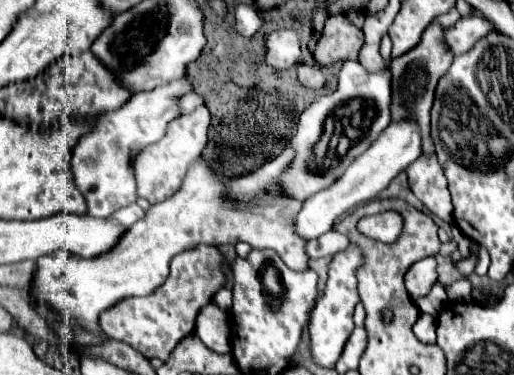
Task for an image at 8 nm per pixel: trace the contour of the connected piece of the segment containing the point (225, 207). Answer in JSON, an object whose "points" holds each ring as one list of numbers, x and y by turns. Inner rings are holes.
{"points":[[287,145,287,149,277,155,275,159,271,159,269,163,261,165,259,169,241,175,239,179,223,179,219,177,215,171,209,169,207,161,203,161,201,157,189,167,181,187,173,193,173,197,151,205,149,211,145,213,145,217,141,221,137,221,135,225,129,227,129,233,125,233,125,241,121,241,121,245,117,245,117,249,113,249,113,253,105,253,105,257,95,257,93,261,85,261,83,257,73,257,73,253,65,253,65,251,57,251,51,253,49,257,41,257,37,259,37,273,31,285,33,295,43,303,49,305,55,311,61,311,65,315,69,315,75,323,83,325,85,329,89,329,91,333,103,335,99,329,99,315,113,307,115,303,127,299,127,297,145,297,151,295,155,289,159,289,163,285,163,281,169,275,169,261,189,249,195,249,197,245,213,245,213,247,221,247,227,243,249,243,253,249,273,249,281,255,281,259,285,261,285,265,289,265,291,269,297,267,307,267,307,255,303,253,301,241,297,241,297,237,293,237,293,217,297,215,299,209,299,201,285,197,279,189,281,183,281,173,291,165,291,161,295,159,295,151,291,145],[271,193,277,199,271,205,261,205,259,197]]}

